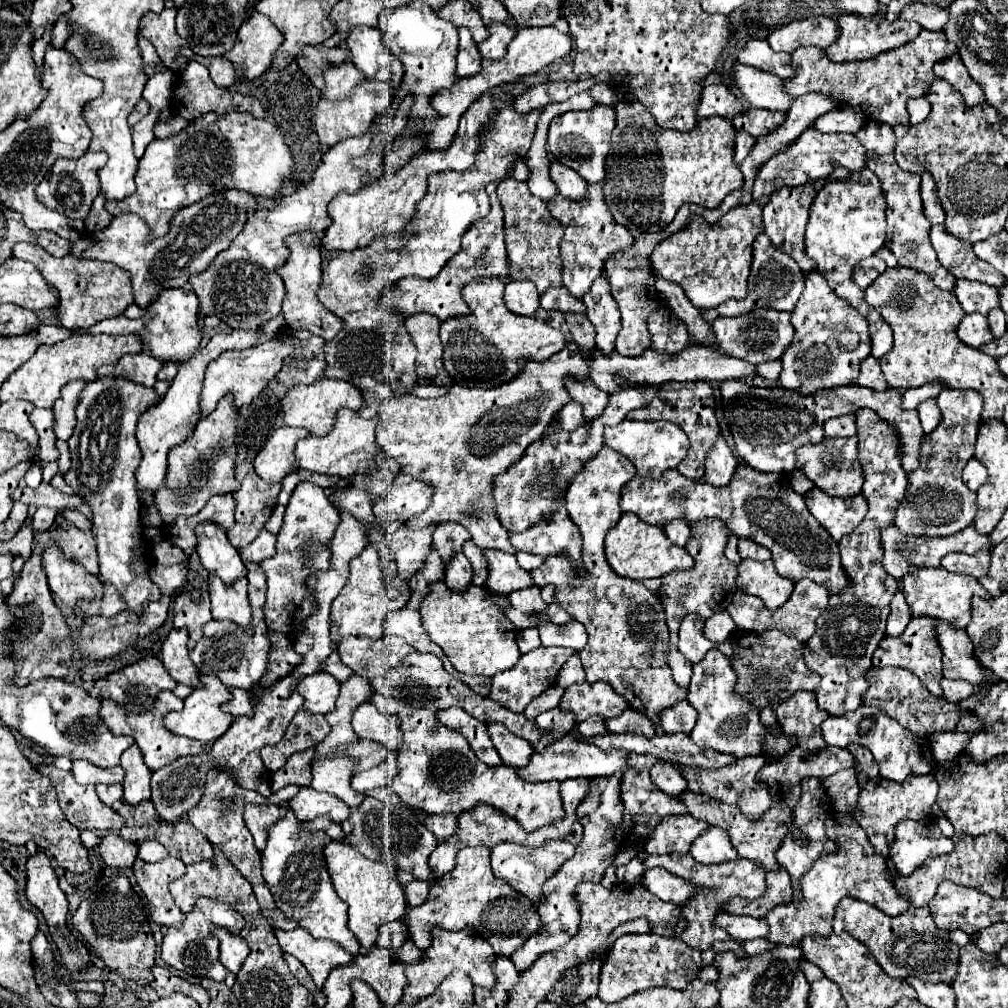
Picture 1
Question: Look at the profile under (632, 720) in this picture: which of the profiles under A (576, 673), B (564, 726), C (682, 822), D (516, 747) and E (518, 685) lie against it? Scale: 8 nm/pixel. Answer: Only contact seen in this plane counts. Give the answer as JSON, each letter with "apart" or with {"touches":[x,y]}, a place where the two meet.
{"A":"apart","B":"apart","C":"apart","D":"apart","E":"apart"}

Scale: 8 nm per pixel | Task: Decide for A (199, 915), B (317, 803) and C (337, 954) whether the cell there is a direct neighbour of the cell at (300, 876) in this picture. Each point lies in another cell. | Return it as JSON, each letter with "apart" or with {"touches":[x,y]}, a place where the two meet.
{"A":"apart","B":{"touches":[293,813]},"C":{"touches":[329,940]}}

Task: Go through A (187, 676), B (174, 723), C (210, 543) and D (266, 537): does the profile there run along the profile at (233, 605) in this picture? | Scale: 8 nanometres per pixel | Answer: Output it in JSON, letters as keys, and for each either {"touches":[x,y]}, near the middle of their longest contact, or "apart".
{"A":"apart","B":"apart","C":{"touches":[224,582]},"D":"apart"}

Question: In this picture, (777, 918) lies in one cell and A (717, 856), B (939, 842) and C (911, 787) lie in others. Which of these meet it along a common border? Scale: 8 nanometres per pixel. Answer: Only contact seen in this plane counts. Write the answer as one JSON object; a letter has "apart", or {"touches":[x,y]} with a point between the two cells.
{"A":"apart","B":{"touches":[892,867]},"C":{"touches":[868,837]}}

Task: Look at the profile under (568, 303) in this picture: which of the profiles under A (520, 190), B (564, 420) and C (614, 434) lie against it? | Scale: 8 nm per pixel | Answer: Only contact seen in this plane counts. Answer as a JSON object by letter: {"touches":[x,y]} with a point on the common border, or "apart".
{"A":{"touches":[550,288]},"B":"apart","C":"apart"}

